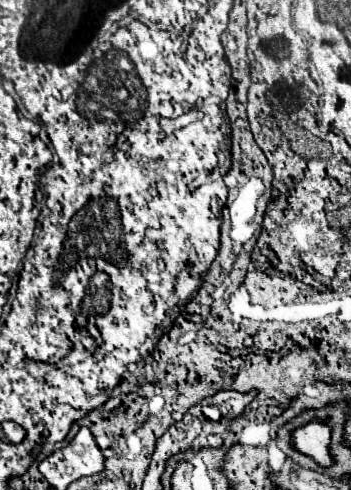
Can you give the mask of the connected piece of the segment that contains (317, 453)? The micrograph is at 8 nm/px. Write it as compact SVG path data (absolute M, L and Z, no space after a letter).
M313 418L311 422L299 426L291 432L291 444L297 452L311 456L319 466L329 468L335 464L331 454L331 426L329 418Z

